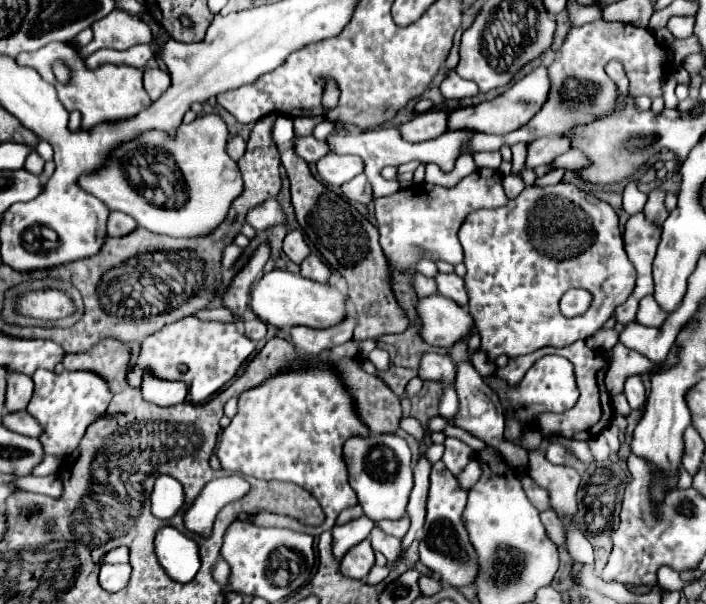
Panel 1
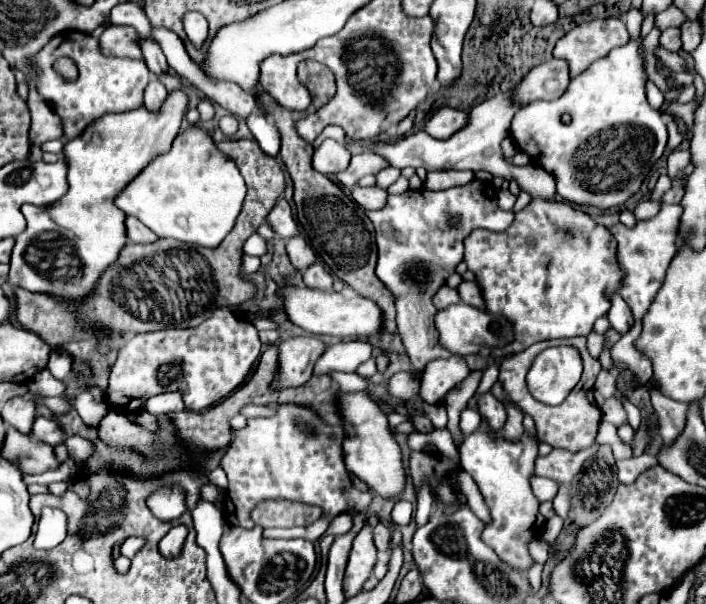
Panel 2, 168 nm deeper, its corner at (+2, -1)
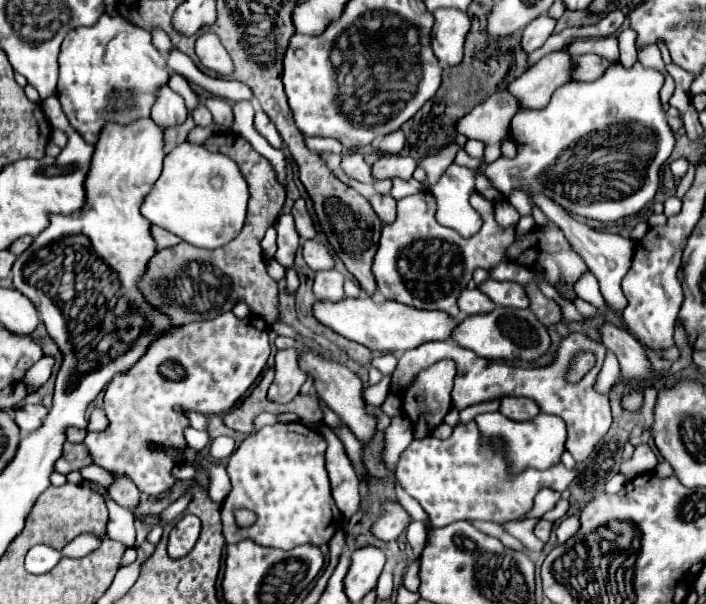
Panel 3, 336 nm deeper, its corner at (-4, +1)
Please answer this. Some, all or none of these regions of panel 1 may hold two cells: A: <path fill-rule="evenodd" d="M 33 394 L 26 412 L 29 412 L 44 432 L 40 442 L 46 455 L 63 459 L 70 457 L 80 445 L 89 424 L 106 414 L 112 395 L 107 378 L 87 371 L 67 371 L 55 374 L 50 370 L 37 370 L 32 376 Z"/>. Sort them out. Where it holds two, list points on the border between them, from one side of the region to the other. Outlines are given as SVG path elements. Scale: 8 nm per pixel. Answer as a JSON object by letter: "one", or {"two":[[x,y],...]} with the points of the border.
{"A":"one"}

